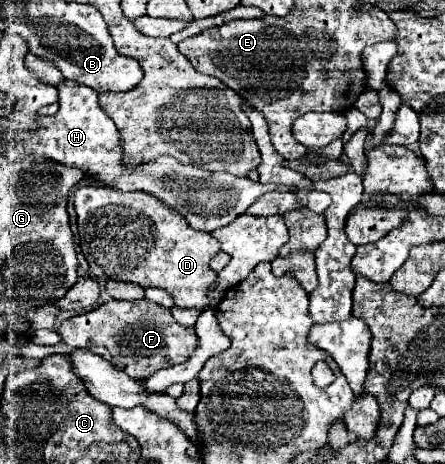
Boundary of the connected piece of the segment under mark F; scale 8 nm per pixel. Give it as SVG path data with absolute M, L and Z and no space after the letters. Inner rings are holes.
M145 299L103 303L89 313L65 319L59 327L59 333L63 335L63 345L57 347L59 353L65 353L67 349L71 351L75 347L85 347L137 381L147 379L163 367L185 363L199 343L193 327L179 325L171 317L169 309Z

